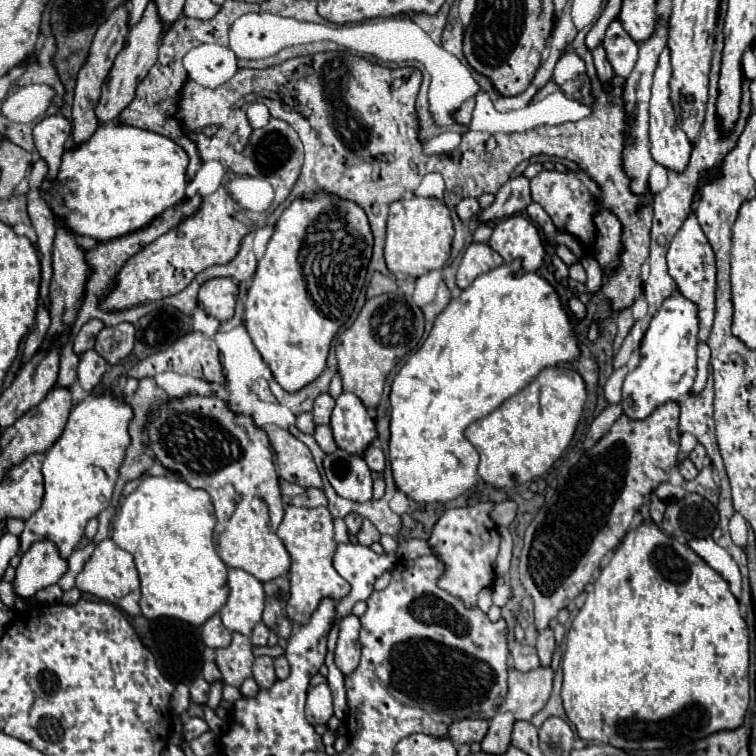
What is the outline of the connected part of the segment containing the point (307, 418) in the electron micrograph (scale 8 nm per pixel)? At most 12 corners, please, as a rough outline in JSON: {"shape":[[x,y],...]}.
{"shape":[[313,414],[297,416],[295,426],[305,434],[315,432]]}

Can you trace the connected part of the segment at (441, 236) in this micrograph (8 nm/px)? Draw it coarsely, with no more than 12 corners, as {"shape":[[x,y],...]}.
{"shape":[[443,200],[391,204],[385,262],[417,278],[439,270],[453,240]]}

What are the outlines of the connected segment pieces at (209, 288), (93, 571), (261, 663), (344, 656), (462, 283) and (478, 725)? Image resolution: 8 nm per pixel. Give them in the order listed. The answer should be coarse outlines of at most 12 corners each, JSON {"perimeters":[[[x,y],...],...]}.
{"perimeters":[[[207,280],[201,308],[219,322],[233,318],[237,284]],[[111,538],[97,544],[77,588],[139,614],[133,556]],[[273,658],[253,662],[253,678],[259,688],[271,688],[275,678]],[[359,618],[339,626],[335,664],[347,676],[361,658]],[[471,244],[457,270],[465,290],[503,258],[487,244]],[[465,718],[449,726],[455,744],[481,742],[487,722]]]}

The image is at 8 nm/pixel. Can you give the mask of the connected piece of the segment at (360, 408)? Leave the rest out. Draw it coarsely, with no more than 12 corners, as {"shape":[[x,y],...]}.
{"shape":[[343,392],[331,414],[339,448],[349,454],[377,438],[363,402]]}

